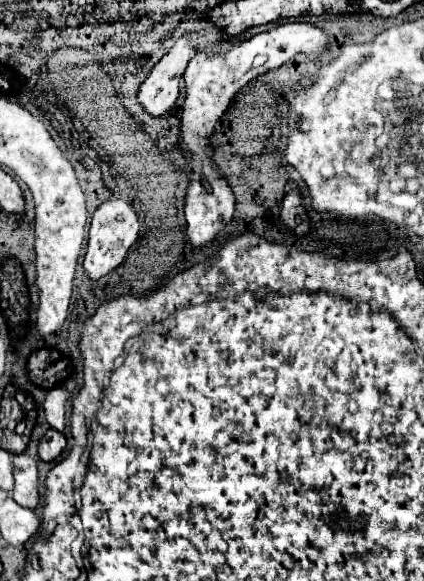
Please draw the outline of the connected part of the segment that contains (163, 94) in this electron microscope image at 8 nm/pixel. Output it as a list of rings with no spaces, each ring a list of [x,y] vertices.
[[[197,31],[181,35],[177,43],[171,47],[171,51],[163,55],[163,59],[151,69],[149,77],[141,83],[137,99],[149,115],[159,117],[175,105],[179,97],[185,65],[195,55],[197,43],[201,39],[203,35],[199,35]]]

